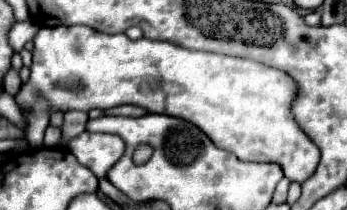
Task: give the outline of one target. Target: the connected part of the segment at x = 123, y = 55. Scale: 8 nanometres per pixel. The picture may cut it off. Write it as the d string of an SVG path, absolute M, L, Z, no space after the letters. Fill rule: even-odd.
M61 25L61 27L43 27L39 29L39 33L35 35L35 55L33 55L33 65L31 65L31 77L27 83L23 83L19 95L17 95L17 105L21 109L29 109L29 113L25 115L27 119L27 131L25 131L25 137L29 141L31 147L43 147L43 131L45 127L49 125L49 109L55 107L55 109L61 109L61 111L89 111L93 107L97 109L109 109L113 105L123 105L123 103L129 103L129 105L139 105L147 111L153 111L153 113L167 113L167 115L173 115L173 117L181 117L185 121L191 121L193 125L197 125L207 137L211 137L211 141L221 147L221 149L227 149L231 153L235 153L241 161L263 161L263 163L279 163L285 177L289 181L297 181L297 183L303 183L305 179L309 179L317 165L319 165L319 149L317 145L297 127L293 115L291 115L291 101L295 97L295 81L285 75L283 71L279 69L273 69L273 67L267 67L263 63L257 63L257 61L251 61L251 59L239 59L239 57L229 57L229 55L219 55L219 53L209 53L209 51L195 51L195 49L185 49L181 45L175 45L175 43L169 43L169 41L151 41L151 39L129 39L127 35L107 35L107 33L99 33L99 31L93 31L85 25Z

